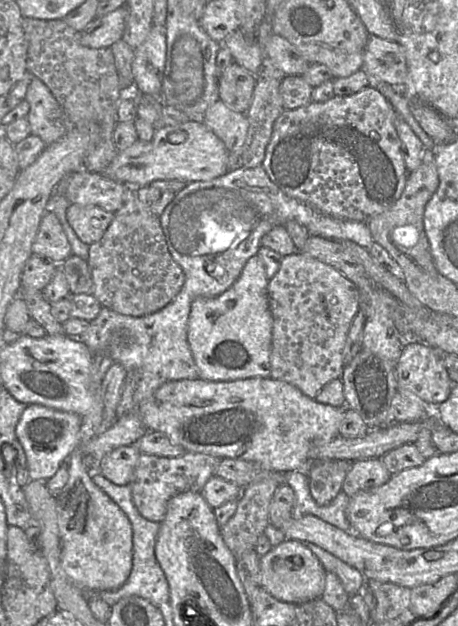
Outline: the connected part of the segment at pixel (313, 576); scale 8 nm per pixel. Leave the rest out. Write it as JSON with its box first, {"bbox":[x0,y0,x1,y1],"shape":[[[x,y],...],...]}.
{"bbox":[260,540,325,605],"shape":[[[286,540],[260,558],[261,587],[275,599],[295,605],[321,598],[325,574],[321,562],[307,547],[296,540]]]}

